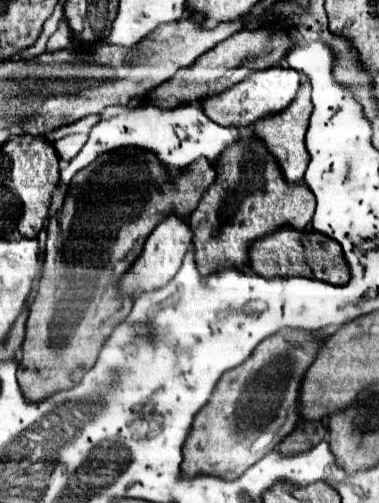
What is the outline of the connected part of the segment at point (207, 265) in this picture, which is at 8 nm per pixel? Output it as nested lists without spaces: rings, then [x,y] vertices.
[[[251,136],[237,142],[215,164],[217,180],[201,198],[199,208],[191,214],[193,246],[197,252],[197,268],[203,276],[219,268],[243,268],[249,262],[247,250],[251,242],[273,234],[279,228],[307,228],[315,212],[315,196],[305,184],[285,184],[273,156]]]

